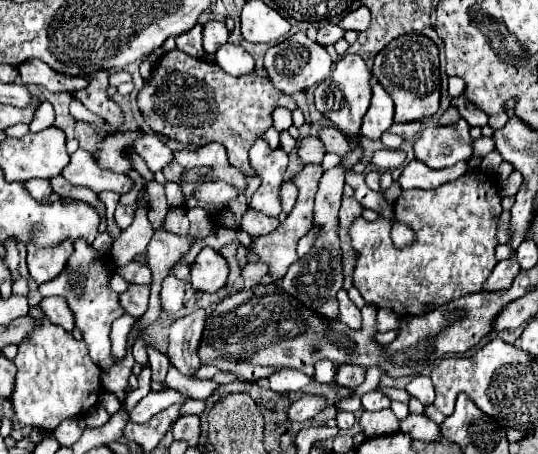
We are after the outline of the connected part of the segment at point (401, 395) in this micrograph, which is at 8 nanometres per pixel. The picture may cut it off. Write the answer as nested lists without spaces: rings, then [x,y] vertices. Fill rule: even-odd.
[[[379,387],[381,389],[381,393],[385,393],[389,399],[393,399],[393,401],[403,401],[403,403],[407,403],[409,399],[411,399],[411,395],[405,391],[405,389],[395,389],[395,387]]]

